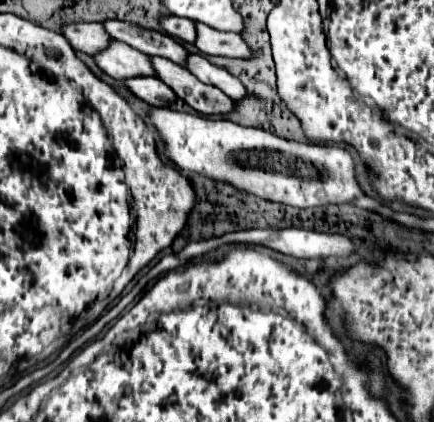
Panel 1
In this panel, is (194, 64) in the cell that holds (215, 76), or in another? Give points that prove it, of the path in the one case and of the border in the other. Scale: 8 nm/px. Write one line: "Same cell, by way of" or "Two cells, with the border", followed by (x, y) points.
Same cell, by way of (205, 68)

